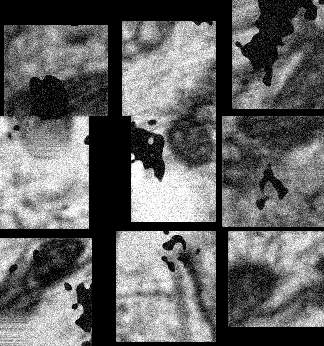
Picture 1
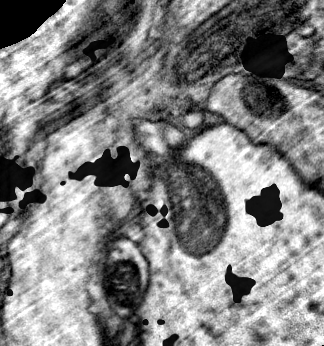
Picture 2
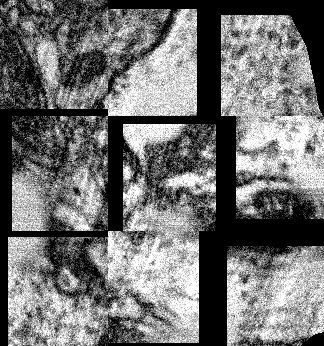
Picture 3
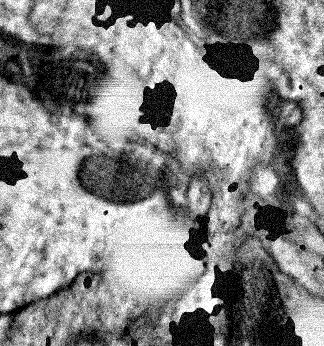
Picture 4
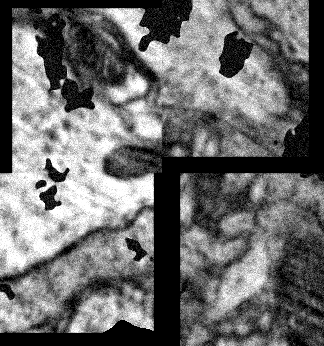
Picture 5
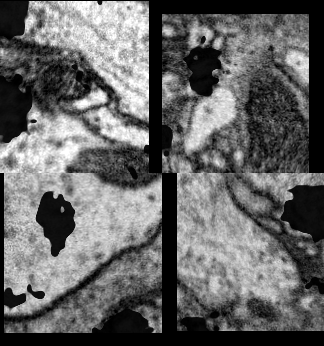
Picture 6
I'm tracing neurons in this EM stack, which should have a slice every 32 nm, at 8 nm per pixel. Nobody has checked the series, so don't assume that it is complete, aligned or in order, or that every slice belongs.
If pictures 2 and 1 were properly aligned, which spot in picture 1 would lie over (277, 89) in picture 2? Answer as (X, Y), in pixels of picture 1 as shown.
(210, 137)

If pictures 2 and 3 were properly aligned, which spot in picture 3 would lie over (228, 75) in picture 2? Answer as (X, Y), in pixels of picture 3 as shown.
(56, 101)

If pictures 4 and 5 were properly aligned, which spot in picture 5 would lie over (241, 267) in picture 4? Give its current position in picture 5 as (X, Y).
(294, 241)

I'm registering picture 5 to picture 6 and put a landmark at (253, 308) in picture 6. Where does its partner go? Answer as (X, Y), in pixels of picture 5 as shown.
(237, 124)

